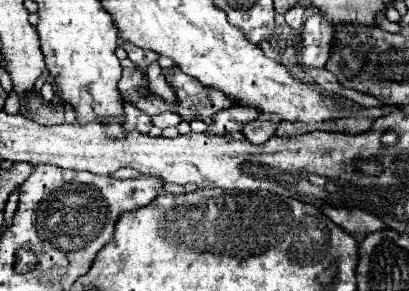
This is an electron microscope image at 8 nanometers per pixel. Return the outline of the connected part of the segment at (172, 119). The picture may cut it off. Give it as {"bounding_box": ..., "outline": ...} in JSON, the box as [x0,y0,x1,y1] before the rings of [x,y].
{"bounding_box":[152,111,182,129],"outline":[[[166,111],[166,113],[160,113],[160,115],[154,115],[154,117],[152,117],[152,125],[160,127],[160,129],[176,127],[180,121],[182,121],[182,119],[180,119],[176,113],[172,113],[172,111]]]}

